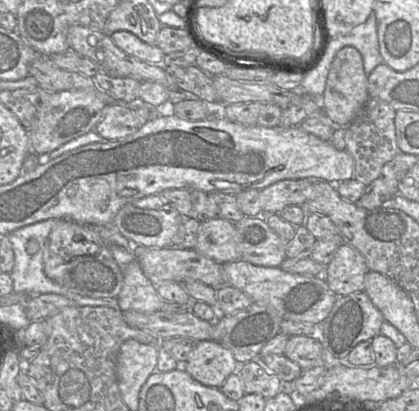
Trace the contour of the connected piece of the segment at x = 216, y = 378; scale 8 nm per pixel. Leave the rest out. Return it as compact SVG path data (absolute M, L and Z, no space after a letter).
M213 340L197 341L188 359L179 364L194 380L217 388L239 367L232 352Z

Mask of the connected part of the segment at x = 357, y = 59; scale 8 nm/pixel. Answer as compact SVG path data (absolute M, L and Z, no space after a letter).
M345 46L337 52L330 65L324 93L320 97L323 112L336 127L347 127L369 99L367 77L362 56L356 48Z

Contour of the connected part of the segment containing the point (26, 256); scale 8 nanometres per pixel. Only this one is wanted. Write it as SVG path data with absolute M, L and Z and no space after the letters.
M47 219L44 221L36 222L18 228L11 232L8 237L12 244L15 264L13 270L10 272L13 280L13 292L25 293L28 295L39 295L46 293L60 294L71 301L77 306L106 306L118 307L115 298L90 298L79 295L77 291L58 284L57 282L49 279L44 273L44 245L48 240L49 234L55 224L60 219Z

